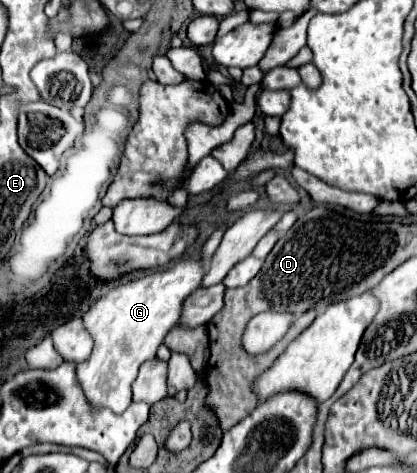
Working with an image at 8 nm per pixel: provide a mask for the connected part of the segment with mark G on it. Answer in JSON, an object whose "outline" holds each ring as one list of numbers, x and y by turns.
{"outline":[[194,255,194,257,188,257,188,259,176,261,166,271,164,269,150,271,150,273,144,273,144,277,136,279,136,281,126,281,126,283,118,281,118,283,112,285,108,295,104,295,102,299,98,299,90,307,90,311,82,317,82,323,84,323,84,329,92,335,94,349,92,349,92,355,86,361,76,365,76,377,78,377,78,383,80,383,80,387,82,387,82,391,84,391,92,409,108,407,108,409,120,411,120,409,128,407,128,403,132,401,130,385,134,383,134,379,138,375,138,367,144,361,156,357,156,349,160,347,166,333,176,325,176,321,180,317,184,299,194,289,200,287,202,277,204,277,204,267,202,267,198,255]]}

